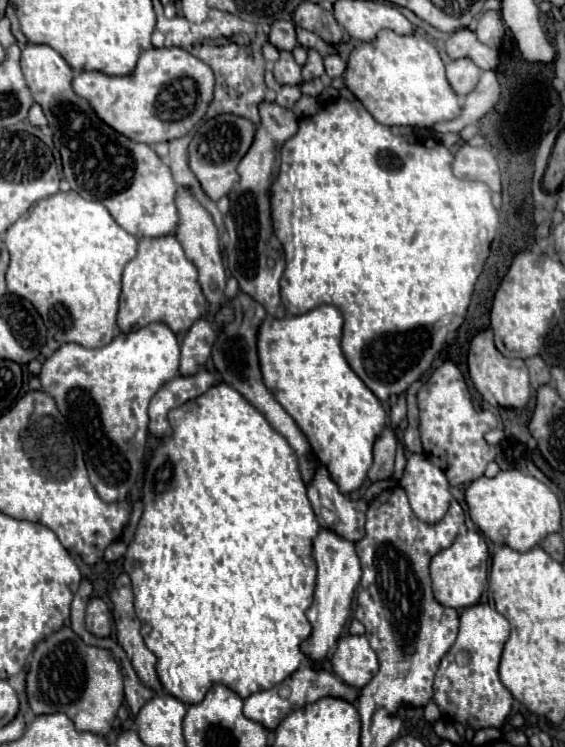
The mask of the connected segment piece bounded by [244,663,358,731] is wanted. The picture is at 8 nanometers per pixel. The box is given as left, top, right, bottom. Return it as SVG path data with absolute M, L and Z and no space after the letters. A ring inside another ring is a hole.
M302 663L286 681L282 681L280 685L272 687L272 689L266 689L266 691L258 691L254 695L250 695L248 699L244 699L244 715L260 725L264 725L268 731L274 731L278 727L278 723L292 711L308 705L308 703L314 703L316 699L322 699L322 697L342 697L346 701L356 701L356 695L358 695L358 689L352 689L348 687L346 683L342 683L334 673L328 673L324 669L312 669L310 665Z

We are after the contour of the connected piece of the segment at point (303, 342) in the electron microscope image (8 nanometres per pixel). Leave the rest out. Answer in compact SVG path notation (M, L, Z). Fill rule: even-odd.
M320 305L304 315L284 319L274 319L268 315L258 333L258 357L264 385L308 437L316 457L328 469L338 489L342 493L352 493L364 483L366 473L372 467L372 447L386 427L386 411L378 397L364 385L364 381L350 369L348 361L344 359L340 349L342 325L342 313L334 305Z

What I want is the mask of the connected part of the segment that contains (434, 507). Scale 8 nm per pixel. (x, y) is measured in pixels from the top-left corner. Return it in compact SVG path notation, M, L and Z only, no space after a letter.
M426 455L408 457L400 487L406 491L414 515L428 525L438 523L452 503L450 485L444 471L434 467Z

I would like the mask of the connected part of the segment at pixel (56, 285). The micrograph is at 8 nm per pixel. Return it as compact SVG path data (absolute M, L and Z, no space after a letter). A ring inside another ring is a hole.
M76 191L56 193L40 199L24 213L4 235L10 251L6 285L10 293L28 299L44 319L48 333L58 343L80 343L82 347L104 347L119 333L116 324L120 297L120 279L124 265L134 259L138 239L124 231L98 201L88 201Z

